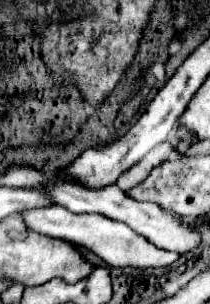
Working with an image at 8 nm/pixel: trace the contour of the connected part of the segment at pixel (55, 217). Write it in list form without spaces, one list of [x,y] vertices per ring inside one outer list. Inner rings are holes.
[[[43,206],[43,208],[31,208],[27,212],[21,212],[21,218],[27,224],[27,228],[31,228],[33,232],[81,244],[91,252],[95,252],[109,266],[119,266],[119,268],[129,266],[135,270],[149,270],[149,268],[171,266],[175,260],[181,258],[179,252],[167,252],[157,248],[147,238],[135,234],[127,224],[115,222],[99,214],[73,214],[73,212],[67,212],[67,208],[63,206]]]

